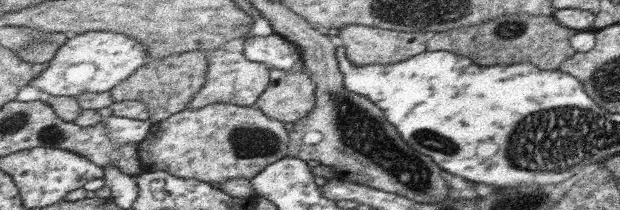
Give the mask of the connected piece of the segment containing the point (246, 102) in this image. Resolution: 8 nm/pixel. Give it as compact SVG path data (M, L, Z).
M217 48L208 50L209 81L204 89L195 97L188 109L202 109L215 103L236 104L240 107L256 107L256 102L268 87L270 68L264 63L257 63L245 59L245 55L238 51L228 51Z

